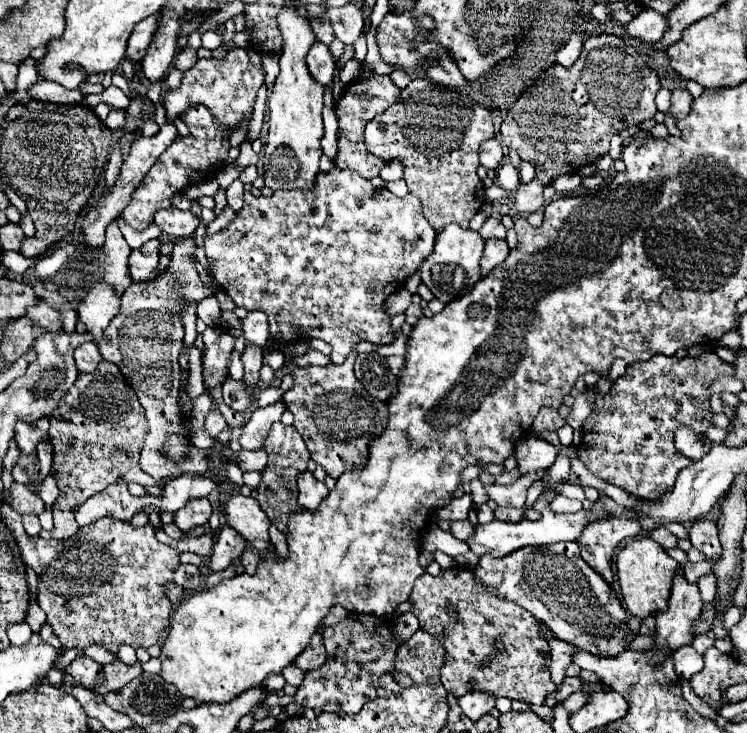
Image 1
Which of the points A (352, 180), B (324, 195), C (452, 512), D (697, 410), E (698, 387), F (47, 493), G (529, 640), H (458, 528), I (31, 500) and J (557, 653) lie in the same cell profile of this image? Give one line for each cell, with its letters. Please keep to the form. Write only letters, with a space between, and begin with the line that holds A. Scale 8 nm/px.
A B
C
D E
F
G
H
I
J

